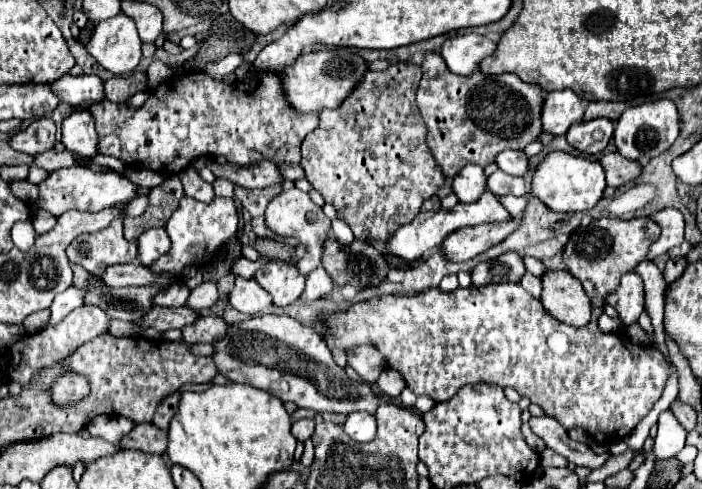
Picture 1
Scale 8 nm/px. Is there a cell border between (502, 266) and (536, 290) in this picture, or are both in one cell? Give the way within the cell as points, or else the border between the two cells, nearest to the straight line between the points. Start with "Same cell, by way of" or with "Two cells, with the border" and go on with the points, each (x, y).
Two cells, with the border (520, 283), (527, 271)

